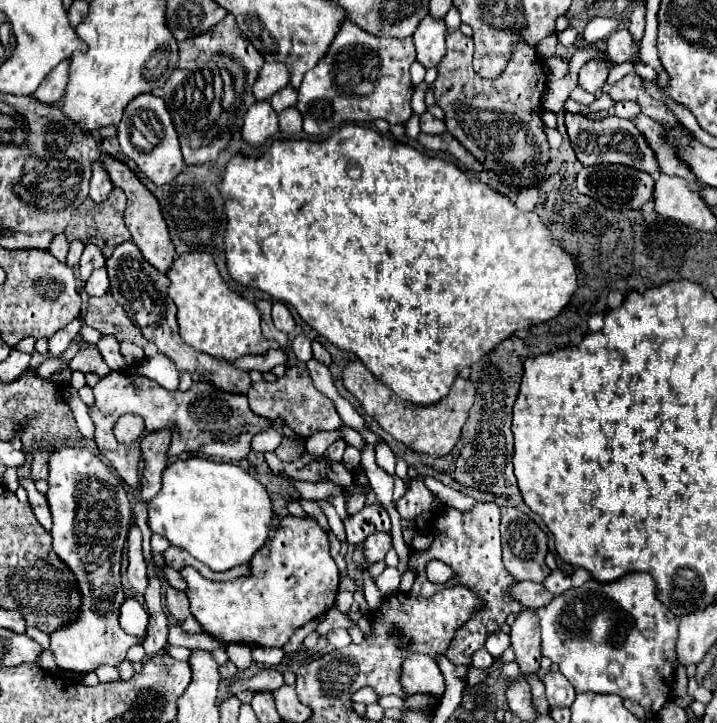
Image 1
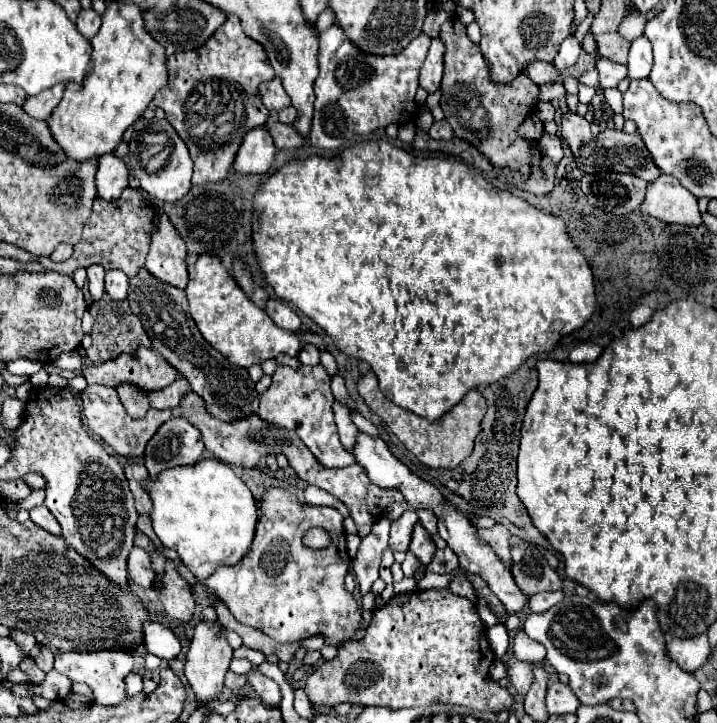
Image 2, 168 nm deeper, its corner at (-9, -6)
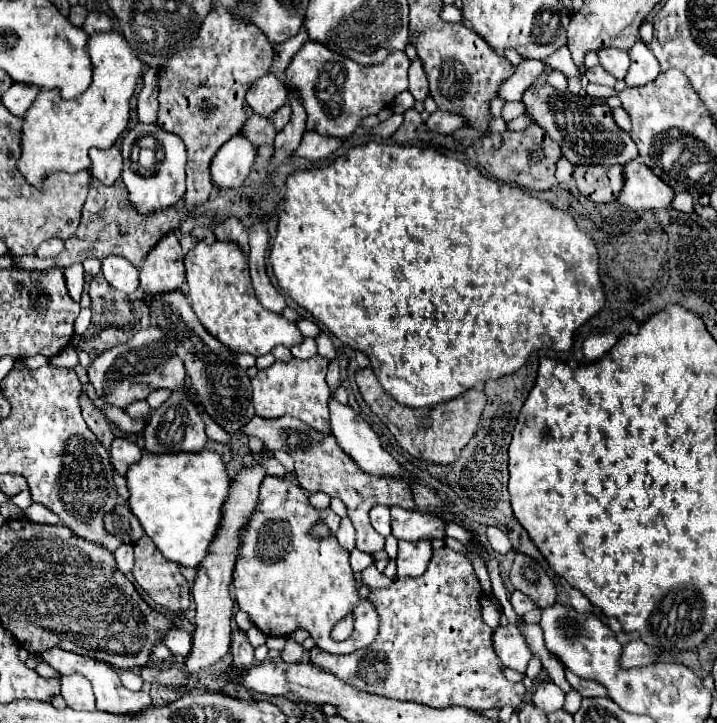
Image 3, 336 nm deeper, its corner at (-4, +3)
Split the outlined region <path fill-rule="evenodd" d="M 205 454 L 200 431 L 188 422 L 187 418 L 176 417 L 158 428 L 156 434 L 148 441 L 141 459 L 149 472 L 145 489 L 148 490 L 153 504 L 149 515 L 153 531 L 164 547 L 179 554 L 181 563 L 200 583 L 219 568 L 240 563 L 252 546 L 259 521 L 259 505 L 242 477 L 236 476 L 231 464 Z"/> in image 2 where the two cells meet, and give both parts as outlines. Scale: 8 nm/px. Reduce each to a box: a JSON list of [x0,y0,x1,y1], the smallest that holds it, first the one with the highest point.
[[141,417,205,479],[145,455,259,583]]

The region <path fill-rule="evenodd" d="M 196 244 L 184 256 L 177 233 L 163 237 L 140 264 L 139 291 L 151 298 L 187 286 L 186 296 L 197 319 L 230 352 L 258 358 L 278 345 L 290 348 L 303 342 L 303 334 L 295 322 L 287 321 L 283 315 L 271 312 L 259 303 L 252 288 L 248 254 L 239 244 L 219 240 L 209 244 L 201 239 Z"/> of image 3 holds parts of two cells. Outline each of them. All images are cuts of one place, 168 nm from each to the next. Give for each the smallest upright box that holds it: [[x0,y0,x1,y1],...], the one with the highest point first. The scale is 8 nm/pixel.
[[139,233,186,298],[184,239,303,358]]

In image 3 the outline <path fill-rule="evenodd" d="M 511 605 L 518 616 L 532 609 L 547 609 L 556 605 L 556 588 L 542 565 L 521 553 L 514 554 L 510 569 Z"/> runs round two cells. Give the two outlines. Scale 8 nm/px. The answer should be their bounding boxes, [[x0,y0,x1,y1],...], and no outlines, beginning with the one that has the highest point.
[[509,554,556,610],[510,590,536,616]]

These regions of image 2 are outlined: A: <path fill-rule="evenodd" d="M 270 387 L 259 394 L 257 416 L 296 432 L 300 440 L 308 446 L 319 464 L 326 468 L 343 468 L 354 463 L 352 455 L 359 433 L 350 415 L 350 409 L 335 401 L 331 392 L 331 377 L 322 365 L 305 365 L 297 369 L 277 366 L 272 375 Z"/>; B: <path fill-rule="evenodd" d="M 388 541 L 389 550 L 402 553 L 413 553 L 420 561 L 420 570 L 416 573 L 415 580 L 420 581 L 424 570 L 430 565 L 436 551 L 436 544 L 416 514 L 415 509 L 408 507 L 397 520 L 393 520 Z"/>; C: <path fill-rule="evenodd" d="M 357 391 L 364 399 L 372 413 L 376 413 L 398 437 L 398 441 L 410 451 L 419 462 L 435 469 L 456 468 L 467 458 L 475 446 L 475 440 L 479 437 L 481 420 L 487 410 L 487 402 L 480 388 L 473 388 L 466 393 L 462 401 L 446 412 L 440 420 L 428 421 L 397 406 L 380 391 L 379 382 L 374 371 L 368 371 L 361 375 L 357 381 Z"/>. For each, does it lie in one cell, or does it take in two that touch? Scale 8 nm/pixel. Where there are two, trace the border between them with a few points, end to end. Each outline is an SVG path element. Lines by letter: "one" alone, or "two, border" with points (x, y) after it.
A: two, border (335, 401), (332, 404), (332, 408), (338, 439), (341, 445), (350, 452)
B: two, border (419, 519), (412, 527), (408, 551)
C: one

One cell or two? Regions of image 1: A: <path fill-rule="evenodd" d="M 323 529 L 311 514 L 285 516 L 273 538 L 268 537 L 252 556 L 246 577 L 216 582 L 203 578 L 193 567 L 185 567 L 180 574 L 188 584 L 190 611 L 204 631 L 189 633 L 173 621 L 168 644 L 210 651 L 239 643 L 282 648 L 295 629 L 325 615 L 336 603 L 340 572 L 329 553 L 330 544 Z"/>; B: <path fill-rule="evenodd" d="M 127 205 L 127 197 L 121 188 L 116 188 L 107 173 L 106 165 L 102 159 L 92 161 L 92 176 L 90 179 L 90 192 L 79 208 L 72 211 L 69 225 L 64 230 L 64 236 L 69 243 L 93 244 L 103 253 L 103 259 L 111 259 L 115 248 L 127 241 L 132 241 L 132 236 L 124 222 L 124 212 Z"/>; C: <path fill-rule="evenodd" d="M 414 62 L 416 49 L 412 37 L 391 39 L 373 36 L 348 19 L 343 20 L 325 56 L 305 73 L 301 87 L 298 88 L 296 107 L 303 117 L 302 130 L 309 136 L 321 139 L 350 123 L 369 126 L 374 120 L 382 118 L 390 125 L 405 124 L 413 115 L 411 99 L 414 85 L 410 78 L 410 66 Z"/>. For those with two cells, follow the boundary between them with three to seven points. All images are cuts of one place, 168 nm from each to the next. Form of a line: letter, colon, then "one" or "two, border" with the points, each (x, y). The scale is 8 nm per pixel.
A: two, border (204, 632), (215, 637), (226, 644)
B: two, border (114, 187), (106, 198), (100, 202), (95, 202), (89, 197)
C: one

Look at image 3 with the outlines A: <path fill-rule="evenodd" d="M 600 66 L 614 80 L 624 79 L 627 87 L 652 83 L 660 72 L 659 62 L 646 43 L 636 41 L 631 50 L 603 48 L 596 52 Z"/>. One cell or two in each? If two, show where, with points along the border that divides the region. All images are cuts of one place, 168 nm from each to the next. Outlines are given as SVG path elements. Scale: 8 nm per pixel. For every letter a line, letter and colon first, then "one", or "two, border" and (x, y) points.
A: two, border (628, 51), (629, 66), (624, 80)

